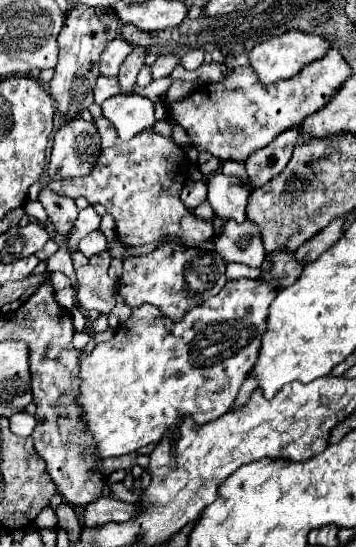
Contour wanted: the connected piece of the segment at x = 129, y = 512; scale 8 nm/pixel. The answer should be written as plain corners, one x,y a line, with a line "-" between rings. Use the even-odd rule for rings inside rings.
100,497
94,503
90,503
84,511
84,527
100,527
110,521
122,523
132,519
138,511
138,507
132,503
124,503
112,497

